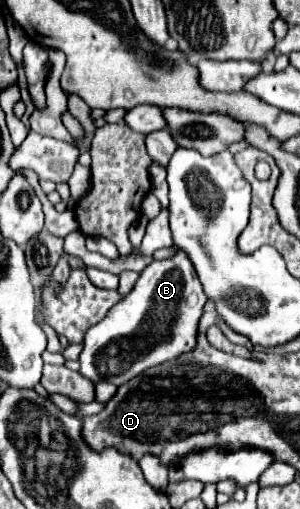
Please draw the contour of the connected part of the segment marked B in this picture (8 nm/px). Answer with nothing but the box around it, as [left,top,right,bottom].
[79,249,207,385]

